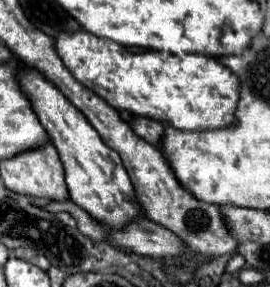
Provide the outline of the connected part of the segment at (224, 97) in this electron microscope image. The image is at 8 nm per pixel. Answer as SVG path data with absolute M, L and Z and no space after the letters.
M85 30L57 34L55 50L75 80L115 110L171 122L179 130L211 130L233 122L239 98L237 76L215 58L203 54L161 54L153 50L129 52L125 46L97 38Z

